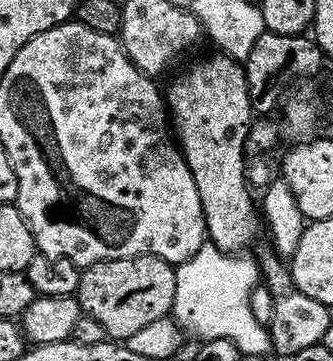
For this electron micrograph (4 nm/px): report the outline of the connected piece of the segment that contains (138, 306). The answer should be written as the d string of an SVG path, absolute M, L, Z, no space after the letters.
M130 256L89 264L82 269L77 299L86 315L105 326L112 341L124 342L137 330L166 317L171 307L176 307L175 268L156 256Z

